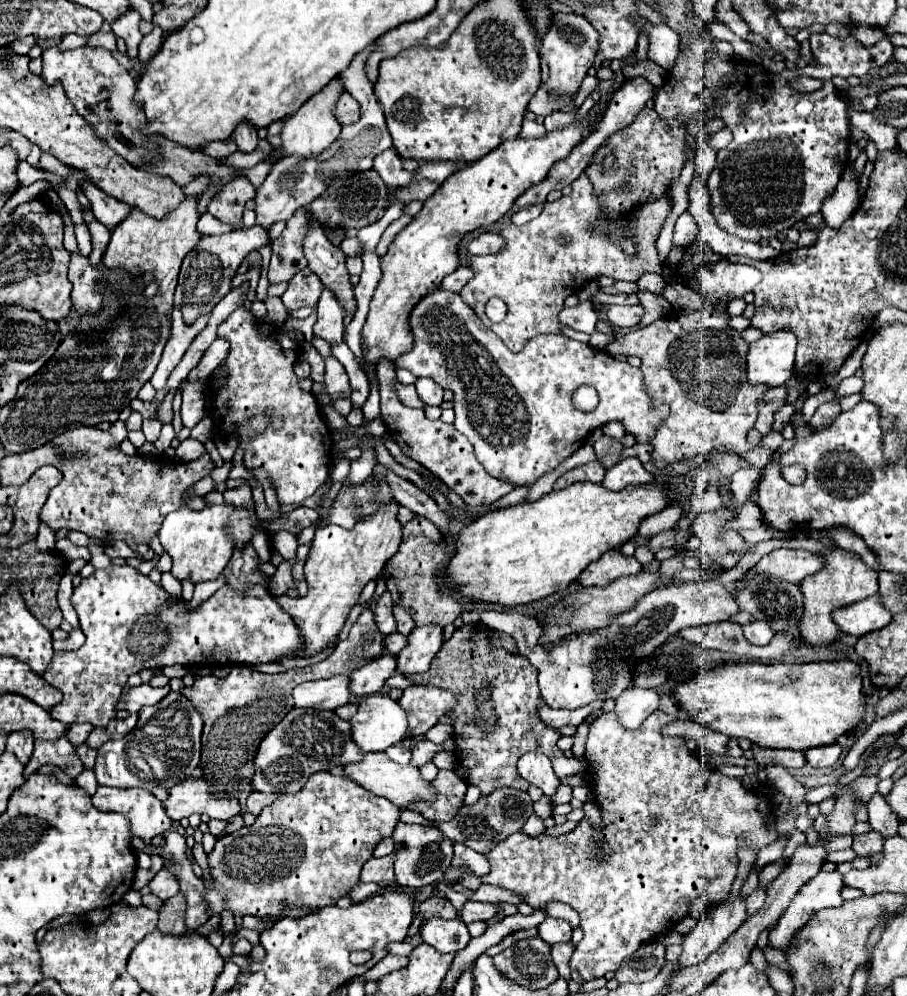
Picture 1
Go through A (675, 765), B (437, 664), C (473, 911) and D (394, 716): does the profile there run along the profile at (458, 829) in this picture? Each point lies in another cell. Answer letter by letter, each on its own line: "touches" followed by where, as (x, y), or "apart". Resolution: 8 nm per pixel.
A: touches (503, 840)
B: touches (502, 787)
C: apart
D: apart

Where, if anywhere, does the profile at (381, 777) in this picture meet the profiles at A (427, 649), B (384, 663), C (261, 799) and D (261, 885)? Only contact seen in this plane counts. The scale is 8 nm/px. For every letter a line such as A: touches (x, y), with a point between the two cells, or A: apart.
A: apart
B: apart
C: apart
D: touches (373, 792)

